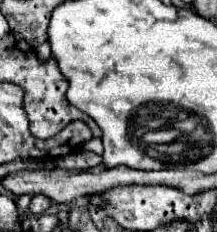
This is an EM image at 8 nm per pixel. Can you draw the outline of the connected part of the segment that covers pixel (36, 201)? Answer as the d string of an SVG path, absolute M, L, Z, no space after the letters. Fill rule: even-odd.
M37 193L37 195L31 197L31 205L29 205L29 211L31 211L31 213L41 215L41 213L45 213L49 207L51 207L51 199L49 199L47 195Z

